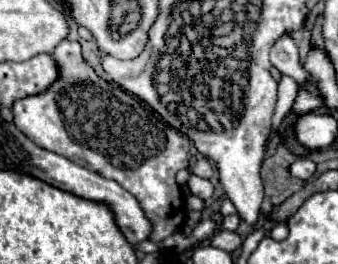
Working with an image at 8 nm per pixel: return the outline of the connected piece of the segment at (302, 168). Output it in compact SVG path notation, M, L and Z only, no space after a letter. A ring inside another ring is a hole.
M298 158L298 160L290 166L290 174L292 174L294 178L300 178L300 180L310 180L314 172L316 172L316 164L314 164L310 158Z

